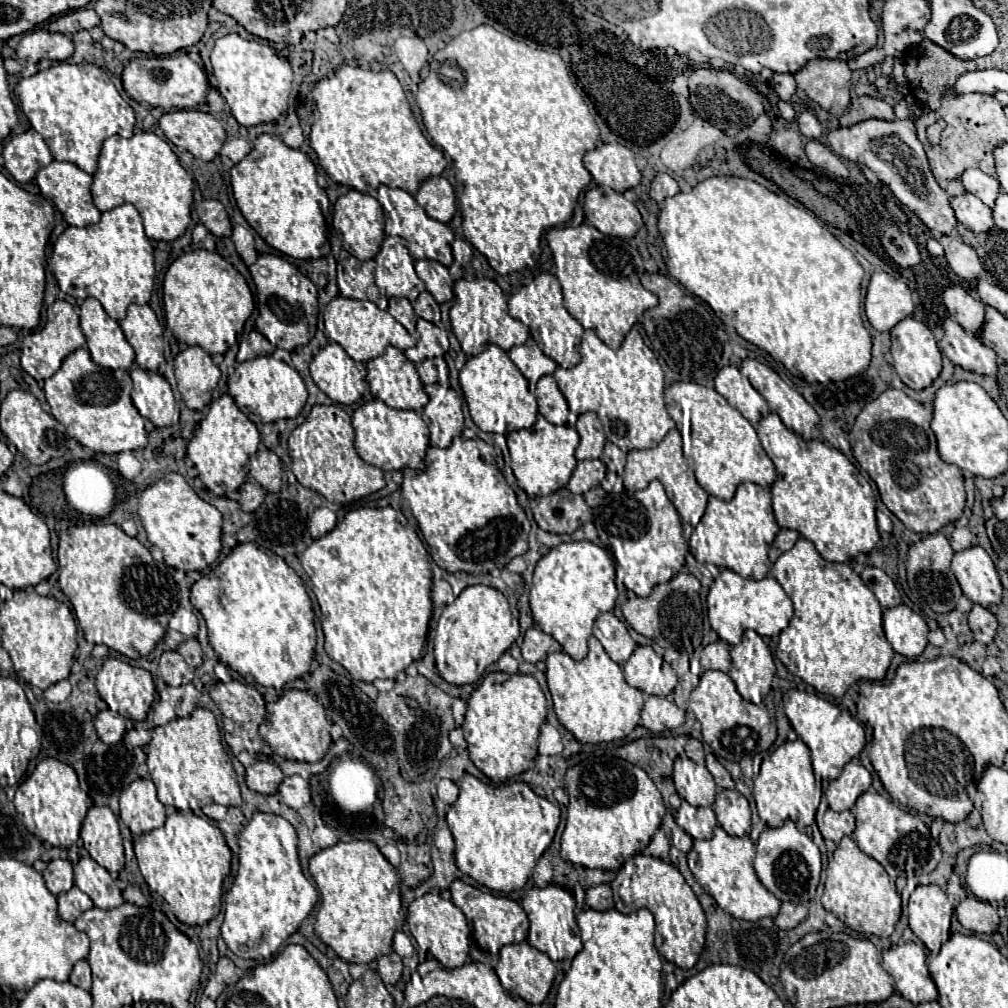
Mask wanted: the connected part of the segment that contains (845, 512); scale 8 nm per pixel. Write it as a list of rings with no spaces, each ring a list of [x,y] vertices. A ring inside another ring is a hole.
[[[769,413],[757,423],[757,435],[761,439],[765,453],[777,469],[777,481],[771,487],[771,497],[779,527],[799,531],[805,539],[809,539],[815,545],[823,559],[837,563],[851,563],[859,553],[869,553],[877,545],[879,529],[875,521],[873,489],[867,483],[867,479],[859,473],[859,469],[839,449],[833,449],[831,445],[819,439],[803,441],[797,433],[789,431],[783,425],[777,413]]]

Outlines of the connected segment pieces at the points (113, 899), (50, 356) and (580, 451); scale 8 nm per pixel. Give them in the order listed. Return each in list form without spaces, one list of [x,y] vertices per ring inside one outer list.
[[[81,857],[75,869],[75,885],[91,897],[99,909],[113,909],[123,903],[121,889],[113,883],[111,875],[91,857]]]
[[[57,299],[51,307],[47,307],[47,325],[41,329],[41,331],[35,331],[35,333],[29,333],[25,339],[23,339],[23,351],[21,351],[21,367],[37,381],[45,381],[49,377],[53,377],[57,373],[57,369],[61,367],[63,359],[85,347],[85,335],[81,333],[81,327],[79,327],[79,315],[75,313],[73,305],[63,301],[63,299]]]
[[[593,411],[581,413],[577,421],[577,433],[581,437],[579,447],[575,449],[577,459],[599,459],[605,445],[605,433],[599,417]]]

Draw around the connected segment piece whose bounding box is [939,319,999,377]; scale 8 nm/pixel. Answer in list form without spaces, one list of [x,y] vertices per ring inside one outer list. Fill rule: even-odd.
[[[947,319],[941,329],[943,339],[939,347],[953,365],[979,375],[997,375],[999,359],[993,349],[985,347],[975,335],[965,333],[961,325],[957,325],[957,321],[953,319]]]

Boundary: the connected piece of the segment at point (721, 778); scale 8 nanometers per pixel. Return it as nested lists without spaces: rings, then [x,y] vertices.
[[[711,753],[707,755],[707,769],[709,769],[709,773],[713,775],[717,787],[721,787],[721,789],[735,789],[735,783],[733,783],[733,779],[731,779],[729,771],[727,771]]]

